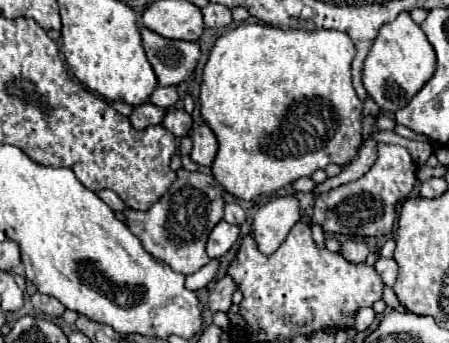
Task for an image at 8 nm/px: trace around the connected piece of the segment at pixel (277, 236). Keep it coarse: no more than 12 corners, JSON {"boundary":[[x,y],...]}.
{"boundary":[[294,194],[260,206],[252,232],[260,252],[272,254],[300,220]]}

